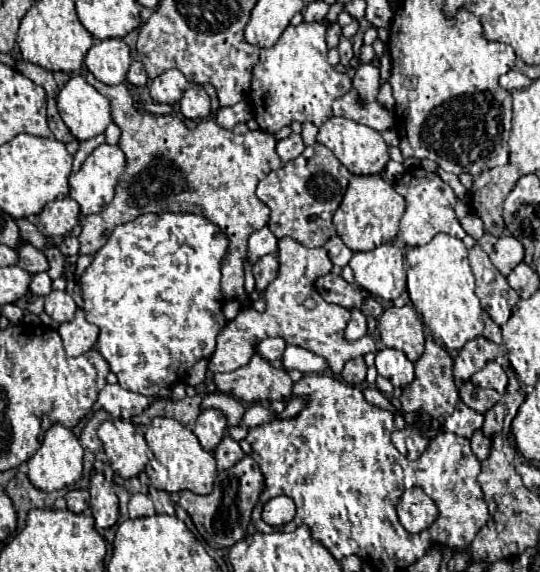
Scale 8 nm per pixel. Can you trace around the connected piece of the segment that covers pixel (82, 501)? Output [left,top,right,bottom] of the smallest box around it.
[66,489,90,513]

